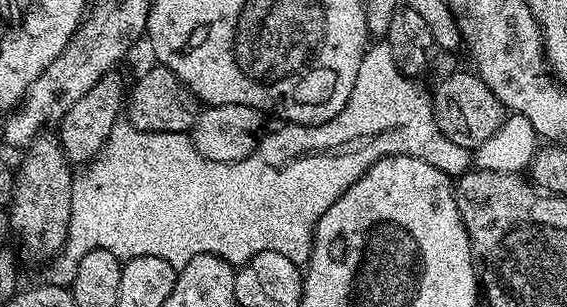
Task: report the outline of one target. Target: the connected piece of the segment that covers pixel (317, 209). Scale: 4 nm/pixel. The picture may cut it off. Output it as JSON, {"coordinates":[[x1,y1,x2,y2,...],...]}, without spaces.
{"coordinates":[[386,42,372,43,361,58,361,70,357,70,357,82,353,82,353,94,349,94,349,102,345,102,341,114,329,118,329,122,324,124,284,123,279,126,283,128,277,129,276,132,268,131,260,139,259,144,253,150,253,154,249,154,245,159,232,164,213,162,209,158,205,158,197,150,194,139,186,132,142,132,134,128,129,122,120,123,111,132,107,147,95,157,90,165,90,168,92,167,91,177,88,178,87,184,80,183,73,190,67,240,63,244,62,252,54,257,53,263,50,265,50,268,52,267,51,276,49,276,50,283,70,286,75,277,75,267,79,265,81,258,85,258,85,254,89,254,89,250,97,250,98,248,109,250,109,254,113,254,120,262,126,262,138,256,165,258,165,262,169,262,177,270,184,268,193,257,201,254,219,256,232,266,242,266,257,254,272,252,273,254,285,254,285,258,289,258,289,262,294,264,306,265,307,260,311,257,311,247,315,241,315,227,321,214,325,214,325,210,329,210,329,206,333,206,333,202,337,202,337,198,341,198,341,194,345,194,345,190,349,190,349,186,353,186,353,182,360,180,369,170,369,166,373,166,381,158,386,156,421,158,421,162,429,162,429,166,437,166,437,170,445,173,448,178,458,178,472,167,472,153,466,148,457,146,457,142,449,142,449,138,445,138,445,134,441,134,435,121,435,106,432,97,429,95,428,89,426,92,418,83,420,83,418,79,406,76,398,67,395,63,393,50]]}

